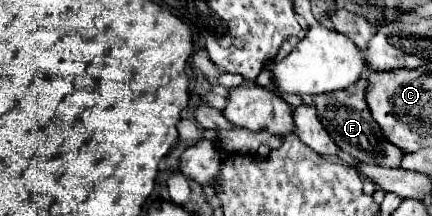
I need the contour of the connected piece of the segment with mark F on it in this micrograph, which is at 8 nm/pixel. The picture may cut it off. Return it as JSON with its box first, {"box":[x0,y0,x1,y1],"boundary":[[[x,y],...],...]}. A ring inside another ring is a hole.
{"box":[313,77,403,167],"boundary":[[[361,77],[353,87],[313,97],[317,117],[323,123],[329,137],[337,143],[337,147],[341,151],[349,153],[351,157],[355,157],[363,163],[377,163],[377,165],[383,165],[383,167],[397,167],[401,163],[403,151],[397,149],[393,143],[373,135],[373,125],[377,125],[377,123],[373,121],[373,117],[369,113],[369,107],[365,103],[365,87],[367,87],[367,79]]]}

